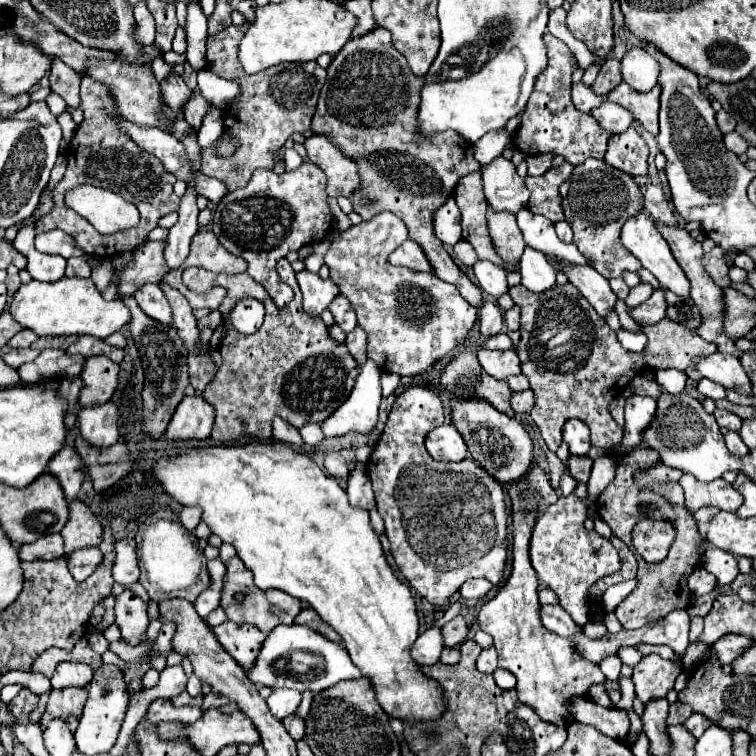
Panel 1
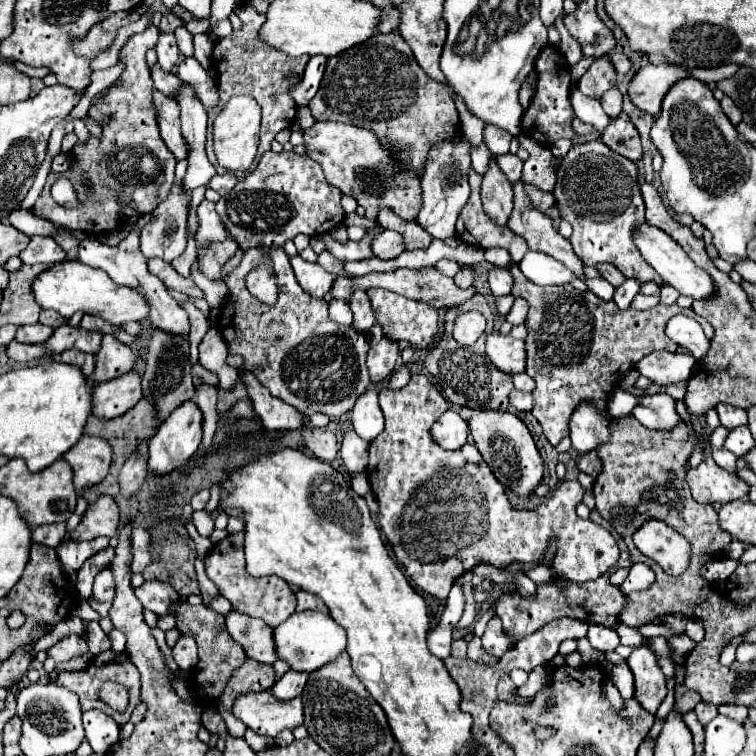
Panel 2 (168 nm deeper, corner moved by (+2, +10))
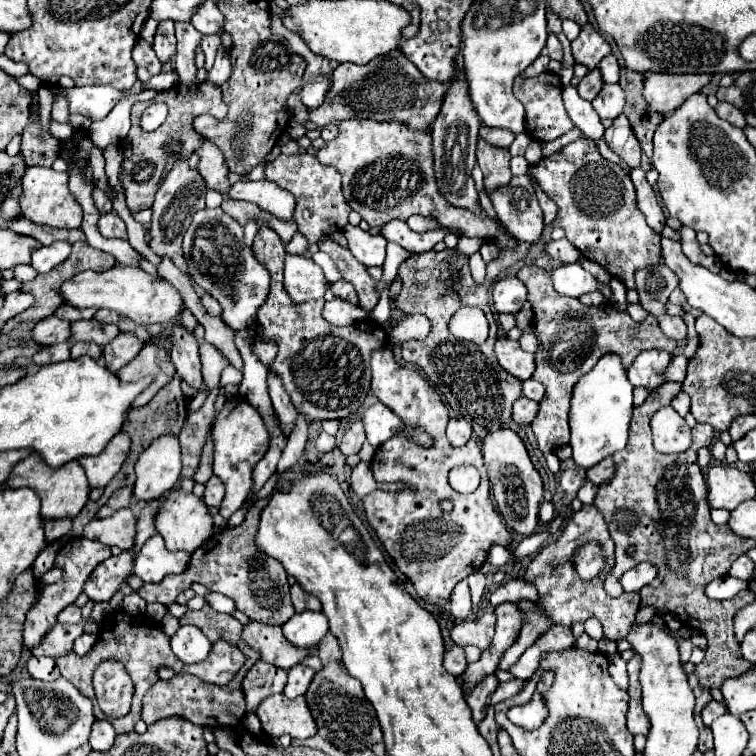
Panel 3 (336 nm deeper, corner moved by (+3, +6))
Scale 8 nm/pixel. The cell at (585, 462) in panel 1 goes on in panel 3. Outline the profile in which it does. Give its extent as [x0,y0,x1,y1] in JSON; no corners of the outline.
[587,458,615,484]

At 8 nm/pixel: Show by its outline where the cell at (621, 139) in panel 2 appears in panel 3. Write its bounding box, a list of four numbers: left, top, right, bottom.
[605,114,641,168]

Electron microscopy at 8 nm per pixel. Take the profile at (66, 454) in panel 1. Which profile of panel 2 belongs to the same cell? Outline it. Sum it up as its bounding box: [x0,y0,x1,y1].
[64,436,112,490]

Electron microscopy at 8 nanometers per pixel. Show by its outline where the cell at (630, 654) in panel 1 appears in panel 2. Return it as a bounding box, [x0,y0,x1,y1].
[616,624,644,648]

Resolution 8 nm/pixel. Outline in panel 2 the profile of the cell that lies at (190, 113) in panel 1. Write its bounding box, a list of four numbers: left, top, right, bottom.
[150,64,182,96]

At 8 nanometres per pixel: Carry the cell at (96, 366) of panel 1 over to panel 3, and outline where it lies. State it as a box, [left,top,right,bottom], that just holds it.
[103,334,143,372]

